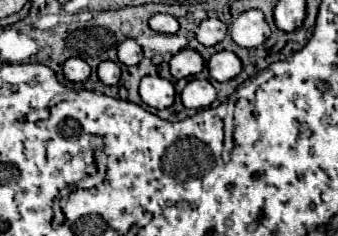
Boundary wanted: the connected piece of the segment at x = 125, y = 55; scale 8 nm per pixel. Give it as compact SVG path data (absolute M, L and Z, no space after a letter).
M125 39L125 41L119 45L117 53L119 53L119 61L125 63L125 65L137 65L137 63L141 61L141 57L143 57L141 47L139 47L133 39Z

